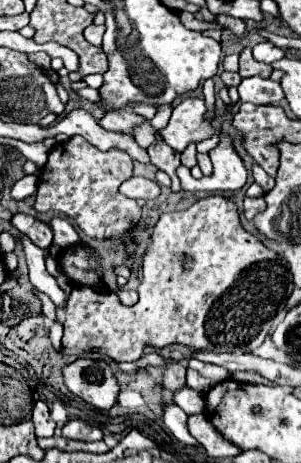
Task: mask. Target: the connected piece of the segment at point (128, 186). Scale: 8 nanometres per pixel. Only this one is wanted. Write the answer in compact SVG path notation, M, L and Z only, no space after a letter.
M129 178L121 184L121 194L127 196L127 198L133 198L133 200L153 200L161 194L161 188L155 180L149 180L149 178Z

